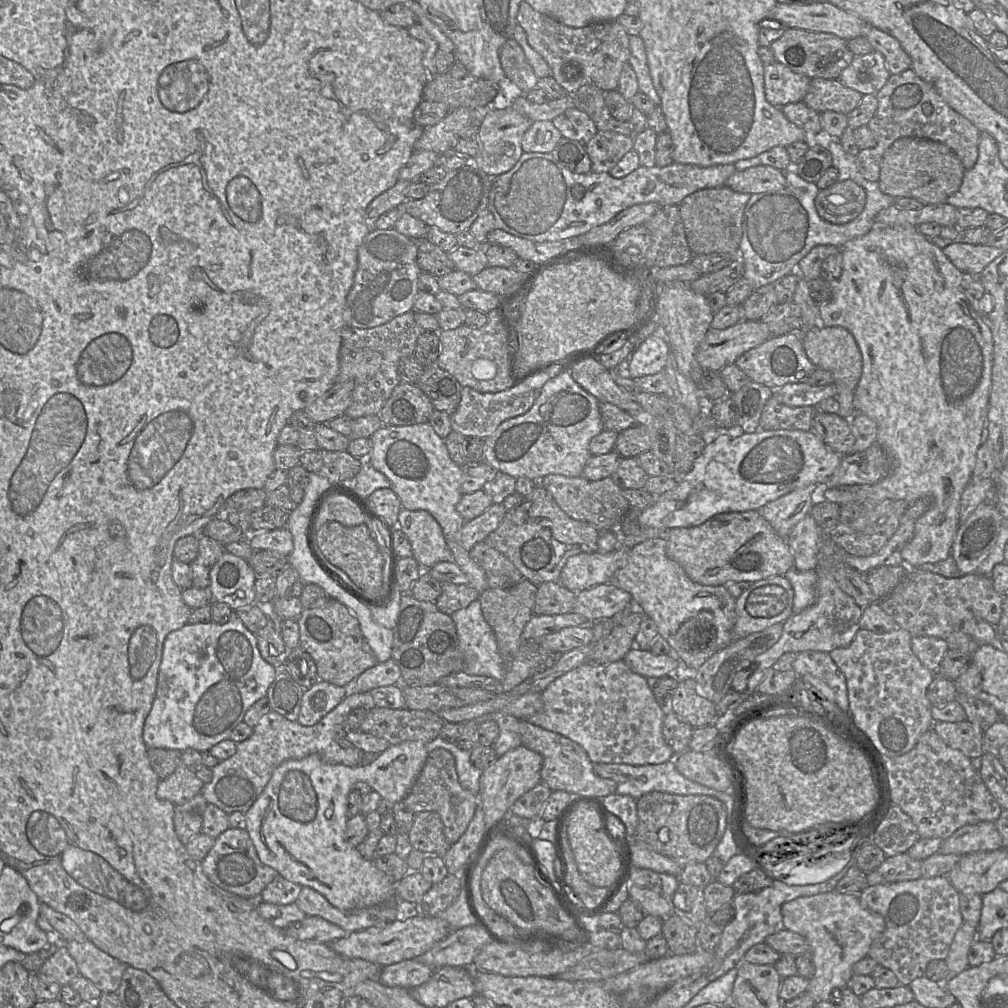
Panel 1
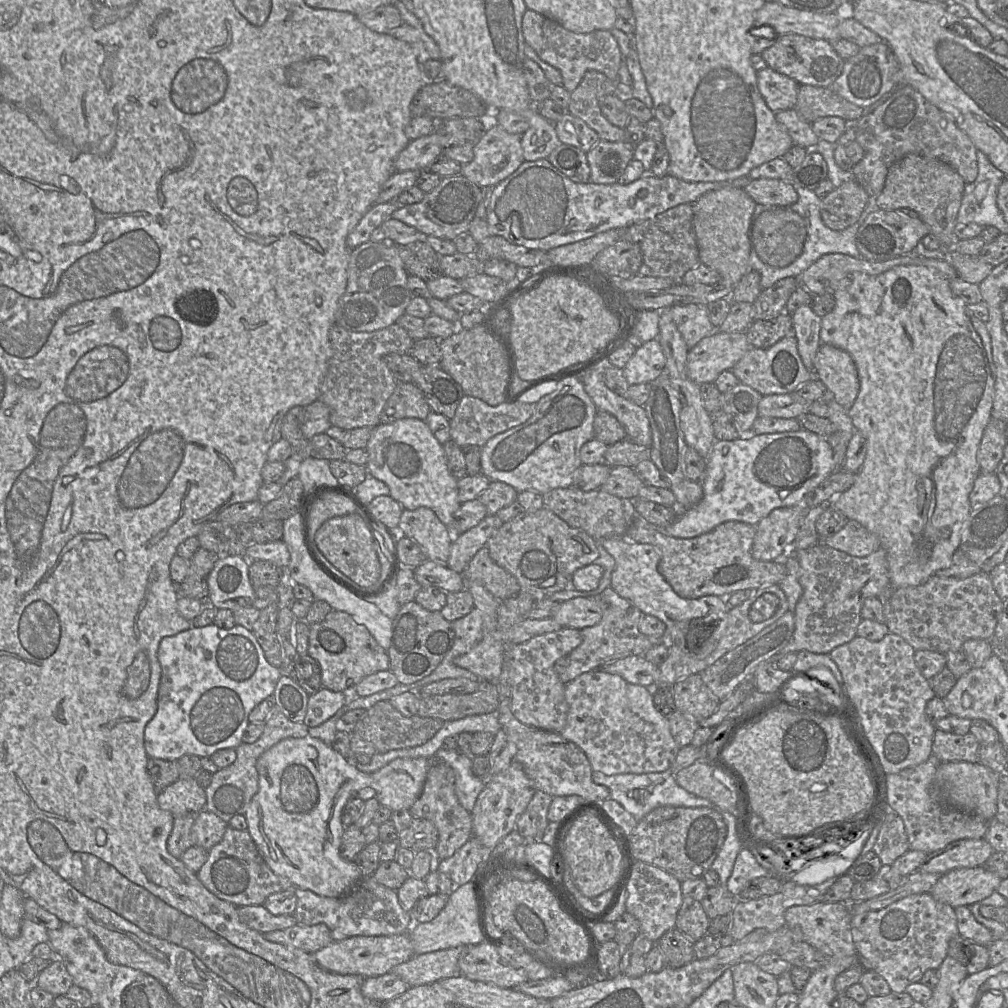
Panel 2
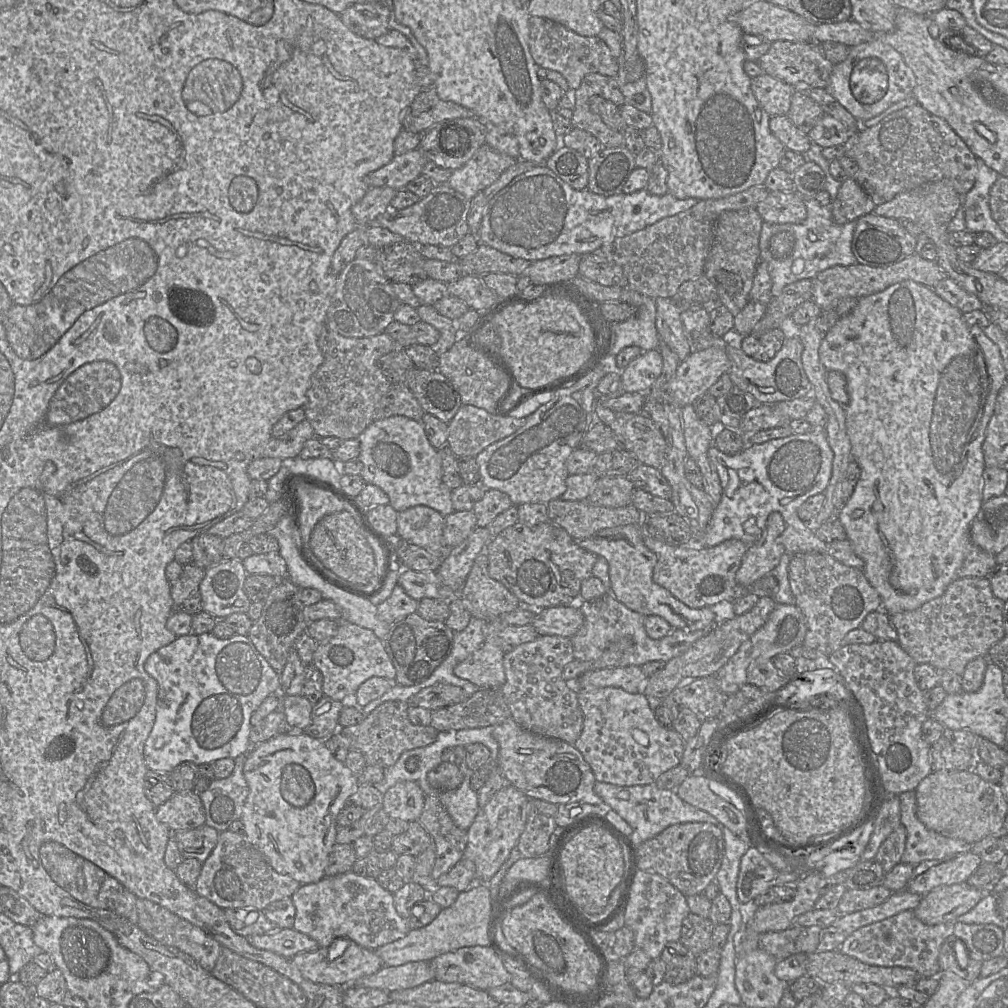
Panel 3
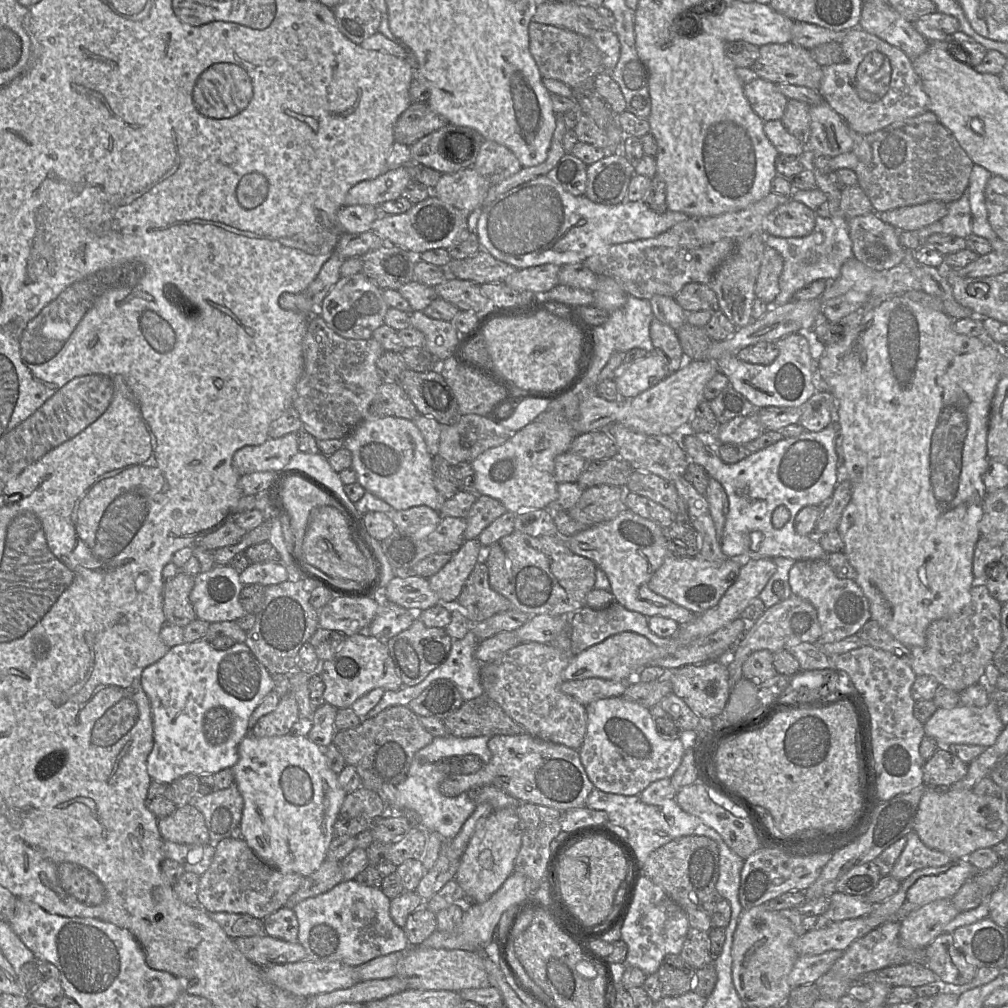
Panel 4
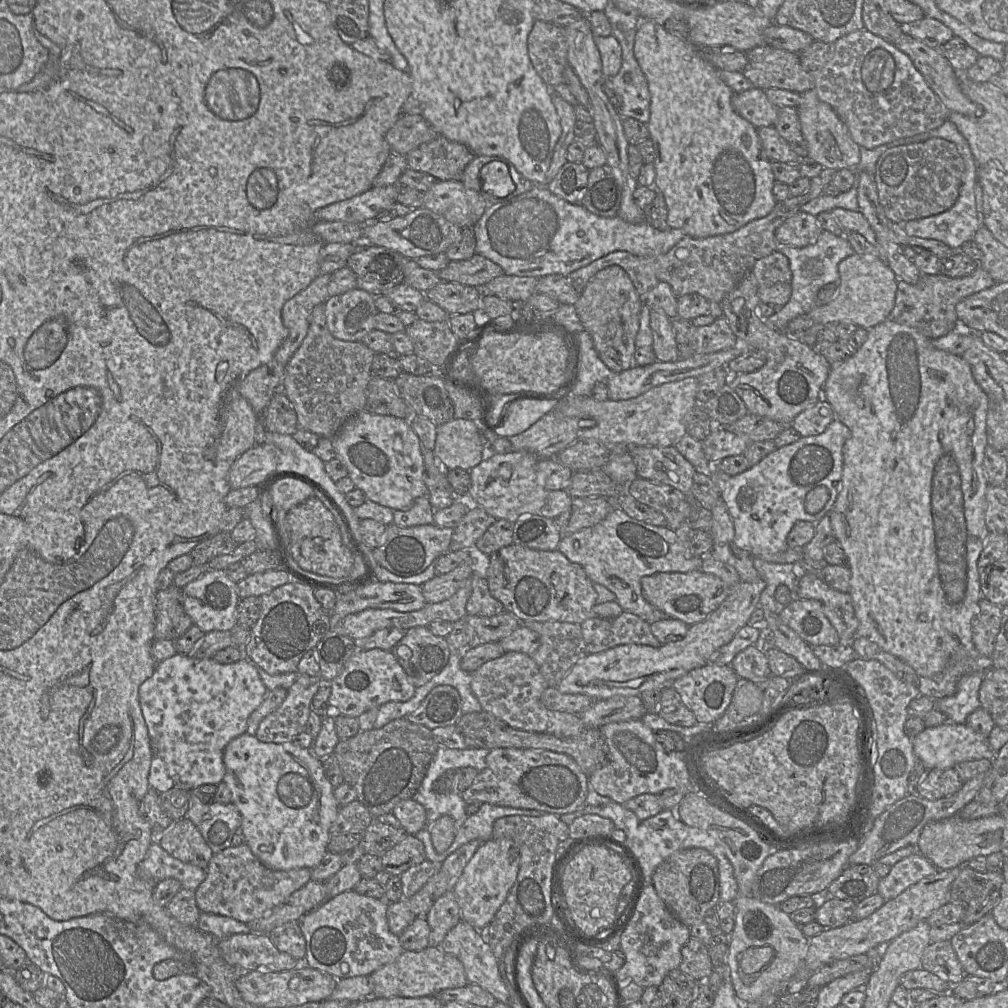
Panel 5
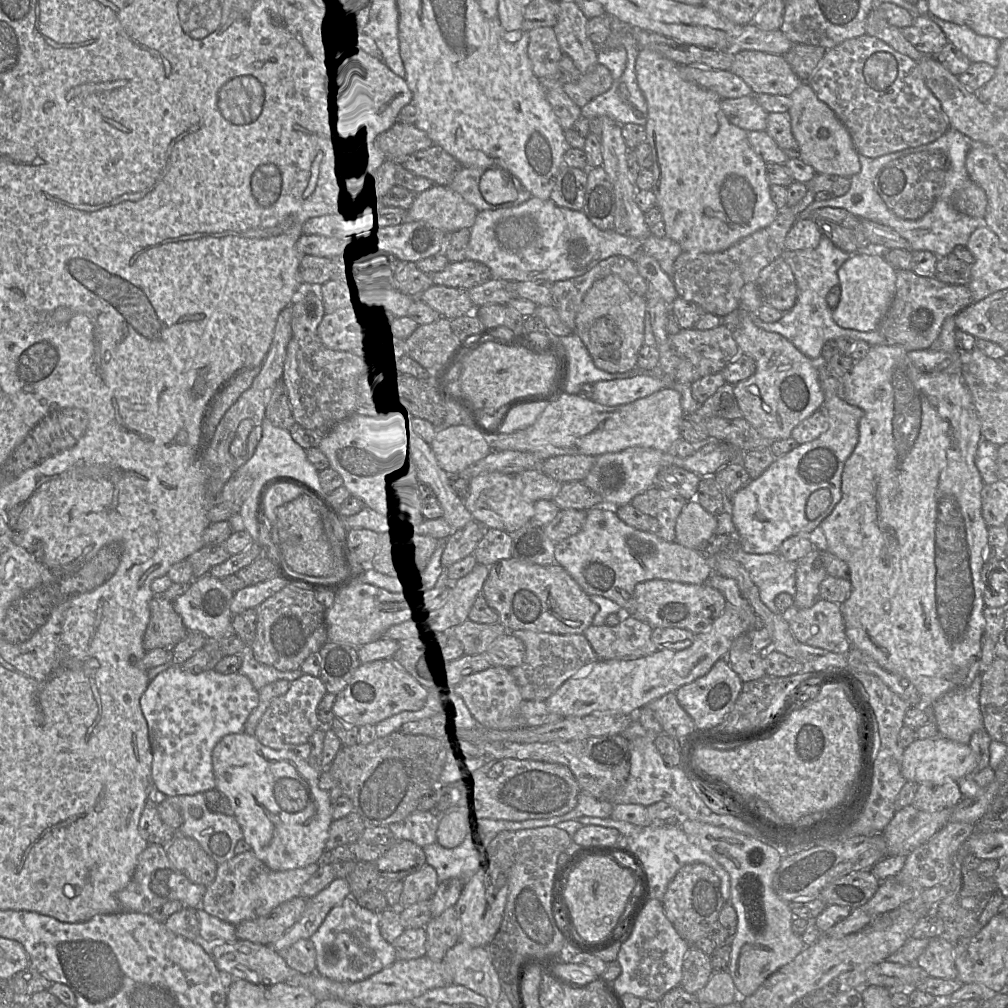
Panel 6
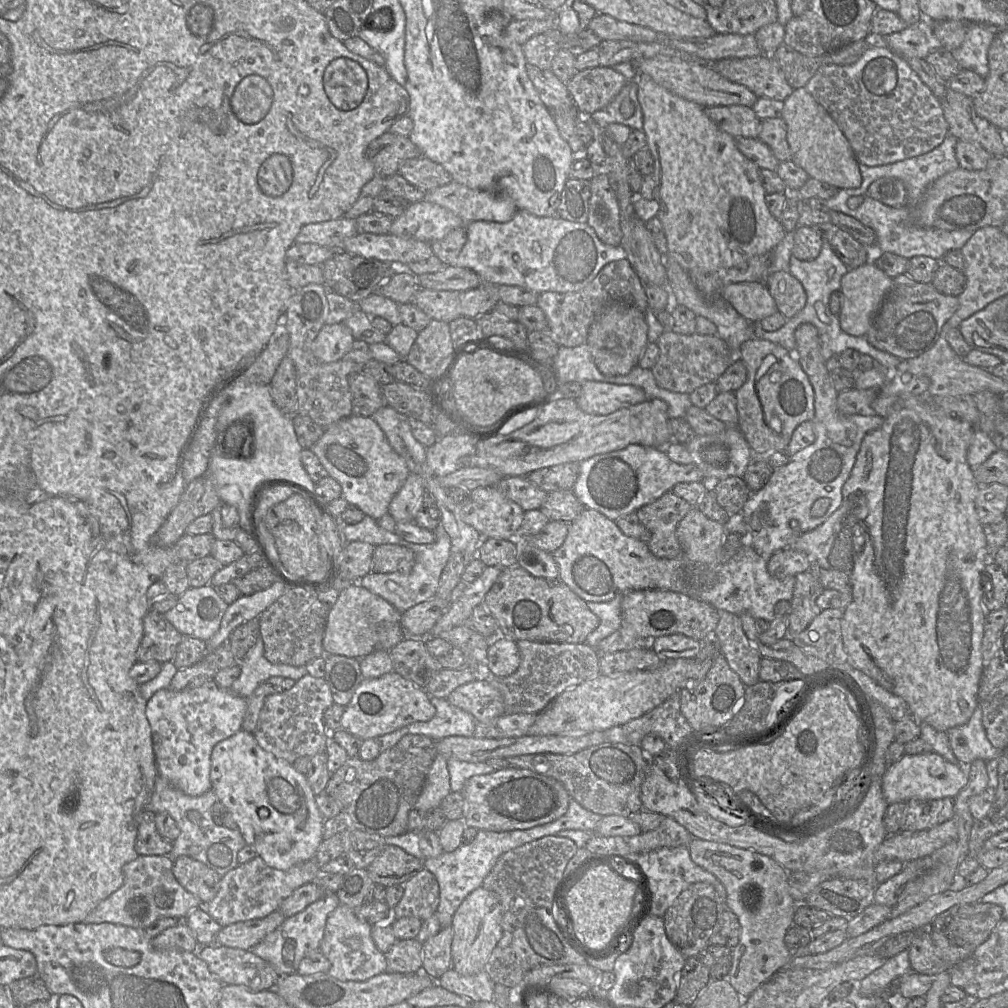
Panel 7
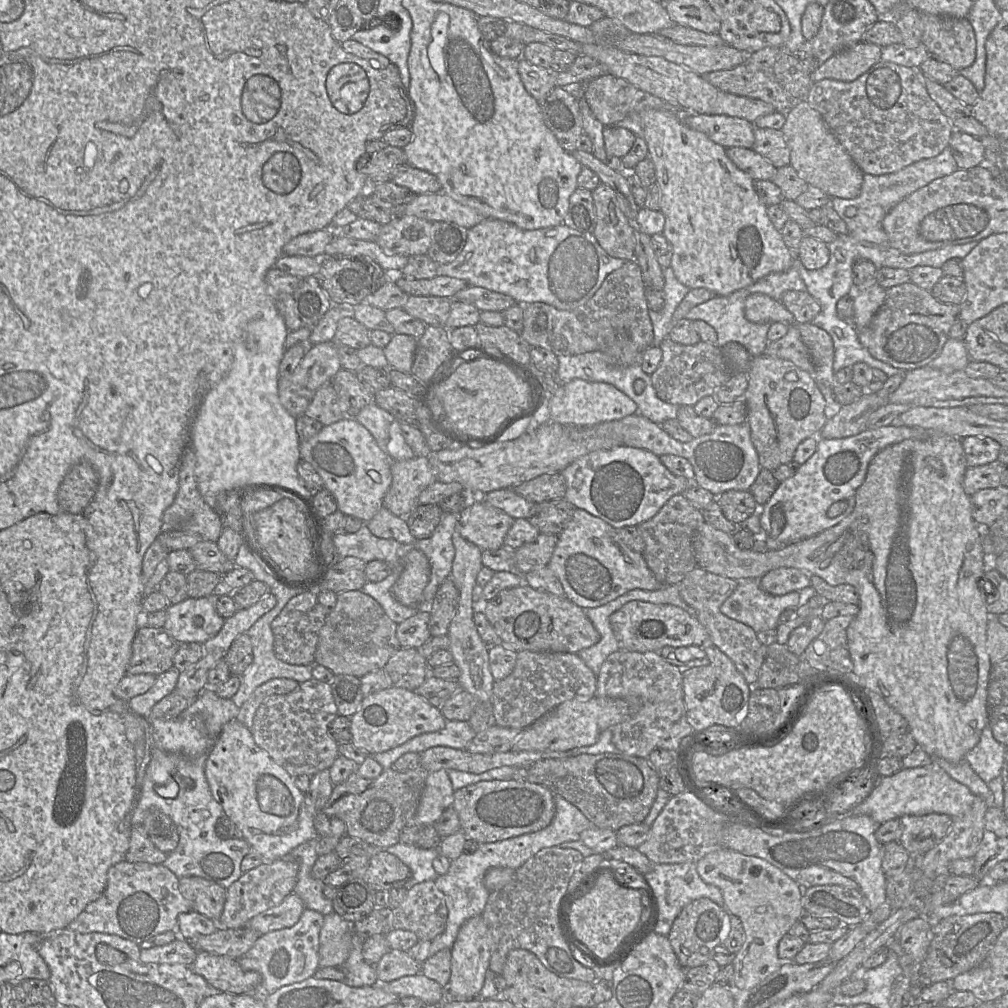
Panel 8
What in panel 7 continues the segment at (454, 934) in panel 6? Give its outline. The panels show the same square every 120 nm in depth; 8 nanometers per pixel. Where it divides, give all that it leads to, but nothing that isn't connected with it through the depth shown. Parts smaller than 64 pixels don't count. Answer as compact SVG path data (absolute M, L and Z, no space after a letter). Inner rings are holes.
M447 926L423 943L422 973L438 980L452 968L452 926Z

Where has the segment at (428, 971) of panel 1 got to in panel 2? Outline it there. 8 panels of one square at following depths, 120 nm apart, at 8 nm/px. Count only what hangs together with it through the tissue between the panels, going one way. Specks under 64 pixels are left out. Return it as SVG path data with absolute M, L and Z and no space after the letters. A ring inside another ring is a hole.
M394 973L364 978L362 984L363 995L379 1003L385 1003L408 989L408 984Z

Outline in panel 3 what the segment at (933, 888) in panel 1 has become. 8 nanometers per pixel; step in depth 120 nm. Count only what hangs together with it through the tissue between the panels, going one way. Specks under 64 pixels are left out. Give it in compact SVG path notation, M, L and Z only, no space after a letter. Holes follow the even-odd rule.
M913 910L863 926L842 943L839 951L865 964L881 967L904 967L917 971L922 977L939 977L939 951L945 939L954 935L956 921L936 925L921 922Z

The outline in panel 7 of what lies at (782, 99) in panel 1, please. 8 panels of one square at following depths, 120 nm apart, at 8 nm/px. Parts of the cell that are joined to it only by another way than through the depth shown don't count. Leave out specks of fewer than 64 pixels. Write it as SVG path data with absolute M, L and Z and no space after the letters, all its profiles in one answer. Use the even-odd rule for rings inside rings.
M743 105L714 106L705 108L707 116L731 136L758 138L761 120L752 107Z

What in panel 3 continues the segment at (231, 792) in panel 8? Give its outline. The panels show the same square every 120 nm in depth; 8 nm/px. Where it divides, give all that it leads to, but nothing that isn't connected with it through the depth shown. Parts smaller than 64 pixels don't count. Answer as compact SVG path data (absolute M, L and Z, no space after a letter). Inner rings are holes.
M305 732L279 733L263 743L252 745L243 773L249 794L240 820L248 840L277 873L289 875L301 885L322 880L336 844L338 815L350 803L350 796L359 786L359 778L331 754L325 741L312 738Z

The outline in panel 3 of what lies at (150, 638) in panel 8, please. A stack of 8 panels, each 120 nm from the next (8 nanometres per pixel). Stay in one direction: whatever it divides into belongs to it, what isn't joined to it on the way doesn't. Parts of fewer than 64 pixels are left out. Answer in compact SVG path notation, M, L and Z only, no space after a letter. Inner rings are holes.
M192 561L183 566L179 578L170 584L174 611L183 611L192 616L202 611L199 585L205 572L206 569Z

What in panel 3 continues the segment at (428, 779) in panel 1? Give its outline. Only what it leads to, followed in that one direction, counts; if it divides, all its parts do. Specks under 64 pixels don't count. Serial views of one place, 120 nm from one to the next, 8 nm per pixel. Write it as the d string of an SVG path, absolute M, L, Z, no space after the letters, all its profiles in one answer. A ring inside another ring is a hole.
M425 796L423 811L418 821L429 833L435 847L436 860L430 878L437 881L464 856L467 831L453 822L437 796Z

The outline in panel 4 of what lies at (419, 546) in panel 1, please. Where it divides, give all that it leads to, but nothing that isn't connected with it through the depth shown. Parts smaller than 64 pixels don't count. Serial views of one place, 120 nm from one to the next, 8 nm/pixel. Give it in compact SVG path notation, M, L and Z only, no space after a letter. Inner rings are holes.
M421 505L393 511L391 519L398 530L414 534L415 538L422 539L435 530L441 515L432 508Z

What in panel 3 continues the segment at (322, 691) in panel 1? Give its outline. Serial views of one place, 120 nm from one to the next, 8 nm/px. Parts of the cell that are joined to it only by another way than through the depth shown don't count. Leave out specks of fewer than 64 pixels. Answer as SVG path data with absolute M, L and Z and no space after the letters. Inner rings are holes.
M324 695L313 705L311 724L304 732L312 738L325 741L338 731L338 720L343 708L341 701Z

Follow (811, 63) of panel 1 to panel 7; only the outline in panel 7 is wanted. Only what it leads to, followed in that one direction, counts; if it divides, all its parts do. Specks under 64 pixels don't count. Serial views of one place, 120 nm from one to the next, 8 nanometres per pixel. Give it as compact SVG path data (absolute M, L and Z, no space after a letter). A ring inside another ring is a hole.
M770 55L725 58L711 65L723 77L746 86L757 97L784 101L794 90Z

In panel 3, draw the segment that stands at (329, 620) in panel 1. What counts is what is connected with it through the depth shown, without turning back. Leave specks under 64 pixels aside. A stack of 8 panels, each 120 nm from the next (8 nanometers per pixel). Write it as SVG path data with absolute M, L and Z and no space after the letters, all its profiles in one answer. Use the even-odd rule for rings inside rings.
M340 621L337 633L332 636L327 643L320 643L313 655L313 665L323 676L323 695L333 700L342 701L346 696L356 694L362 683L372 677L381 677L390 681L395 681L396 670L385 650L384 643L373 631L360 627L356 624Z

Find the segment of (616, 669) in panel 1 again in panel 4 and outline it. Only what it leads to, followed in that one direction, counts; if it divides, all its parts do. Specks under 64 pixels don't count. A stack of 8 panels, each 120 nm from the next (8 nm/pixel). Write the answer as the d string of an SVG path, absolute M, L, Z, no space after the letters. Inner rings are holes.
M623 696L603 698L585 706L587 731L579 755L586 773L594 787L607 793L635 796L645 790L652 782L671 778L681 764L686 751L683 737L666 740L659 736L650 709L630 701Z

